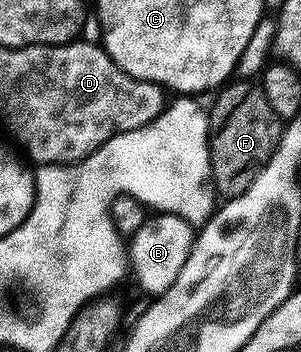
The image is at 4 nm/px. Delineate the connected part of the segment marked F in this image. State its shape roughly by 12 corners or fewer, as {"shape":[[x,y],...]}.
{"shape":[[248,93],[208,140],[213,185],[239,196],[278,149],[283,121]]}

